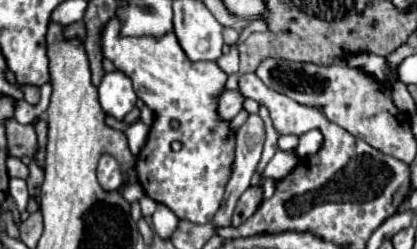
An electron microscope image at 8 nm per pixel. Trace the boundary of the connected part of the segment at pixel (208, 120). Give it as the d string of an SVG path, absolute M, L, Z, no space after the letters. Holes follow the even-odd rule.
M117 17L105 25L101 47L103 55L111 59L121 73L131 77L137 97L155 113L149 139L137 155L135 165L145 195L167 205L179 219L209 223L223 201L235 161L235 133L229 121L219 119L217 113L227 73L223 73L215 61L189 61L173 33L161 39L121 37ZM173 119L181 123L179 129L171 129ZM173 141L183 145L179 153L171 149Z

